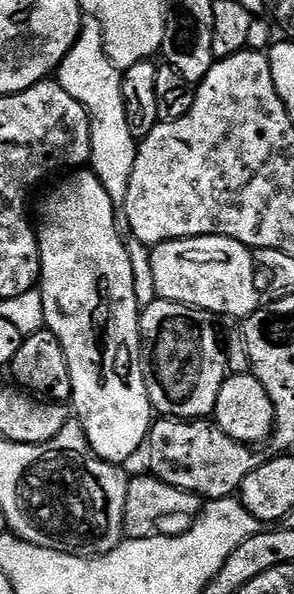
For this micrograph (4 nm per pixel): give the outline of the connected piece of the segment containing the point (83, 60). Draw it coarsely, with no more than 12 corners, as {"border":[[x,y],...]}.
{"border":[[84,17],[57,81],[91,116],[90,169],[116,206],[140,308],[158,298],[151,250],[122,209],[137,139],[123,75]]}

